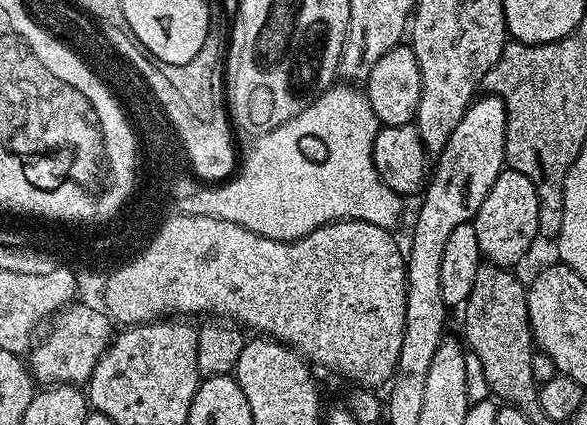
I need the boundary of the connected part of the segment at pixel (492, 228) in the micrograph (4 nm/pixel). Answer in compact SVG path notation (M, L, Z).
M507 167L496 178L496 182L492 182L492 188L488 190L488 196L484 198L472 223L483 257L500 268L513 269L514 264L525 258L534 240L539 239L538 199L532 182L528 182L528 178L524 178L524 174L515 168Z

